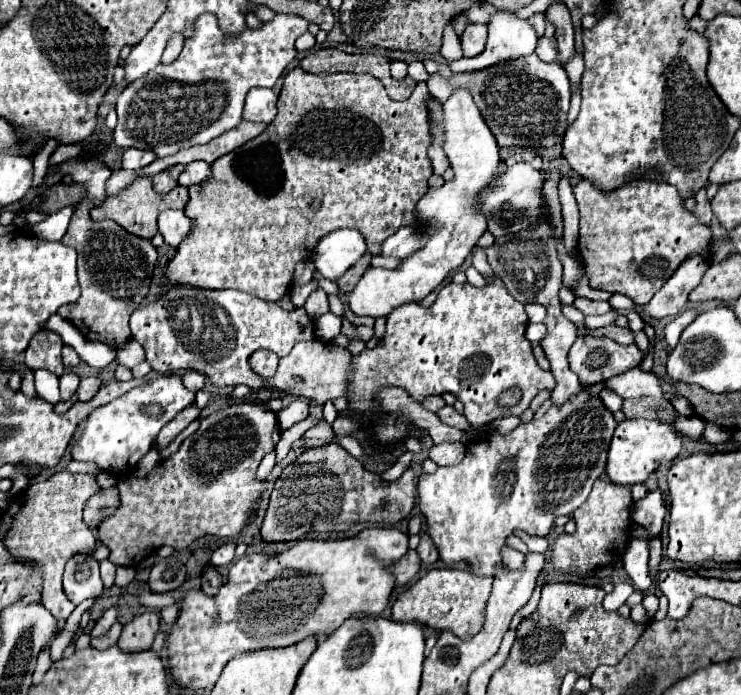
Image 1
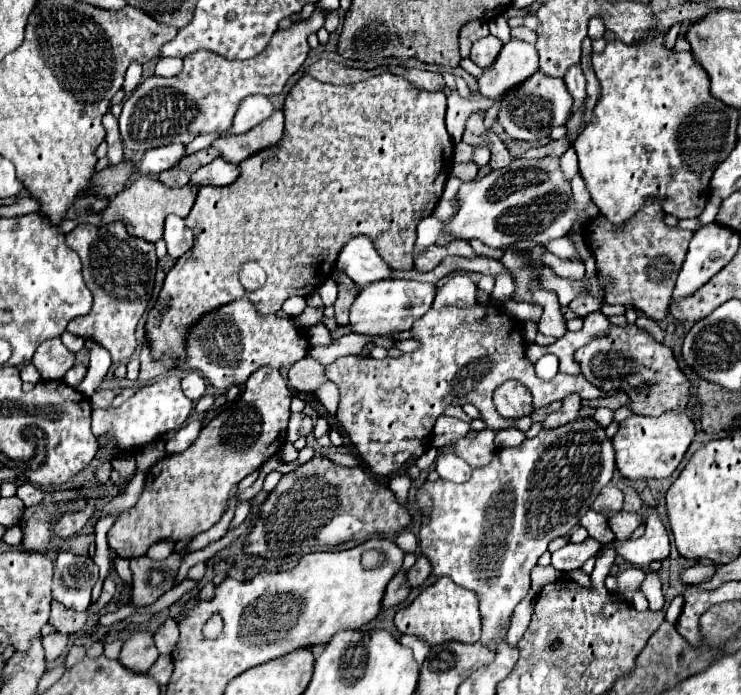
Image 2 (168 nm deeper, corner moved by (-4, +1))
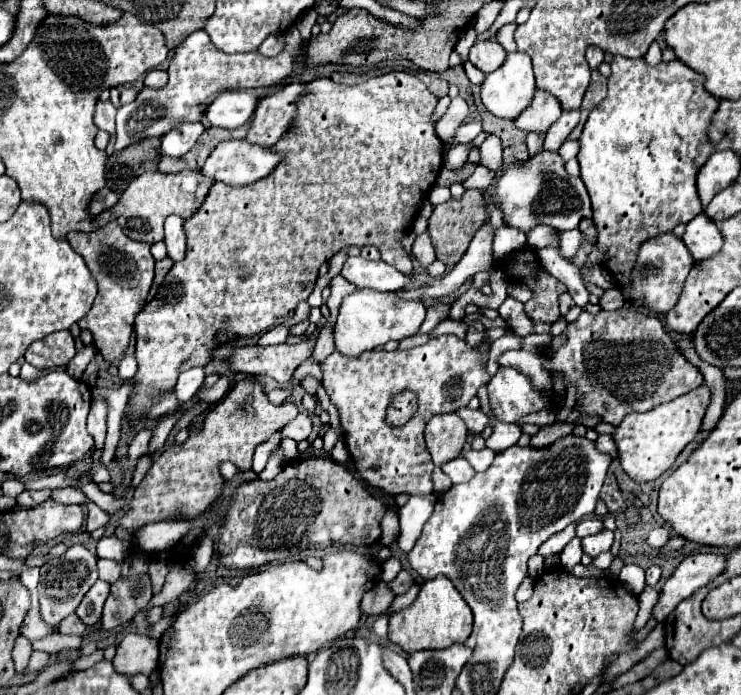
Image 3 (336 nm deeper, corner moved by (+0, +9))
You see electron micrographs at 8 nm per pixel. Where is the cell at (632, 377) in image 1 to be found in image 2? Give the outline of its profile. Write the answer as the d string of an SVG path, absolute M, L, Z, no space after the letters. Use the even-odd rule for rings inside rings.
M476 303L474 307L468 307L468 309L444 307L440 311L428 311L424 317L420 317L414 323L412 333L420 341L420 349L410 355L402 355L398 359L386 357L382 361L372 359L372 357L346 355L346 357L338 357L332 365L326 367L326 377L334 381L340 391L340 401L338 401L338 411L336 411L338 423L348 433L361 460L377 477L386 477L386 475L404 471L406 469L404 465L416 463L420 455L426 453L432 427L436 419L444 413L444 407L448 405L472 403L474 407L480 409L482 421L494 429L504 429L510 423L514 423L510 419L502 419L492 403L494 389L500 387L508 379L516 379L528 385L534 397L536 409L552 401L562 401L572 393L578 393L582 399L598 399L604 395L598 387L592 387L592 383L588 383L584 375L572 377L572 375L558 373L550 381L542 381L540 377L536 377L534 365L526 359L526 347L522 343L520 323L508 317L504 311L500 311L494 303L488 303L488 305Z

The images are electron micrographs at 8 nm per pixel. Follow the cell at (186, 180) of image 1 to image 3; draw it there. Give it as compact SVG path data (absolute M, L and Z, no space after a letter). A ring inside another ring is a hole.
M244 139L222 141L210 153L200 173L226 185L248 185L266 177L278 161L280 157L268 147L250 145L248 141L244 143Z

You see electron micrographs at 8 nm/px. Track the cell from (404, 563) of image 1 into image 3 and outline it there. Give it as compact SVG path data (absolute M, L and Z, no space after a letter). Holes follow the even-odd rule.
M380 581L374 589L370 589L370 591L364 595L360 607L362 607L362 611L368 613L368 615L380 615L380 613L384 613L384 611L392 605L394 597L396 597L396 595L394 595L392 589L388 587L388 583Z

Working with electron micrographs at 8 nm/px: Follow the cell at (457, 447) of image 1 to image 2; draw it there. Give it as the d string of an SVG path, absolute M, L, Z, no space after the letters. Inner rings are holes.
M442 453L436 459L436 471L442 479L452 483L466 483L472 475L472 469L468 467L468 463L464 463L464 459L460 459L454 453Z

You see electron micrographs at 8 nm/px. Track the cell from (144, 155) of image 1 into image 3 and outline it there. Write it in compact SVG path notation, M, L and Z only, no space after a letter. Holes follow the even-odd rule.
M180 123L168 135L162 137L160 155L162 157L182 157L194 147L196 139L204 133L204 129L206 127L202 123Z

